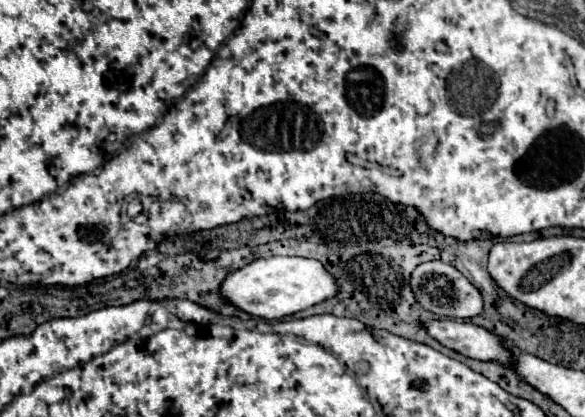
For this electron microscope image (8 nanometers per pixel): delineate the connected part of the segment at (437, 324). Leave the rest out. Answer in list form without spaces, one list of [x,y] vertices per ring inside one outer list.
[[[432,319],[424,321],[424,329],[428,329],[428,335],[434,337],[440,345],[454,349],[466,357],[498,361],[502,365],[510,363],[510,347],[484,327],[454,319]]]

